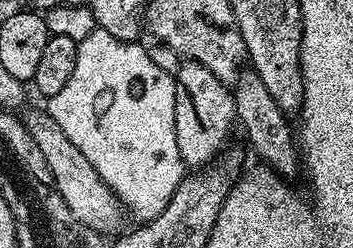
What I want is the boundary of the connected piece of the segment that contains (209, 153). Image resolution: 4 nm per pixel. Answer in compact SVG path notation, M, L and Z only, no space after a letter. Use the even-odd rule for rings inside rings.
M182 60L175 80L175 143L179 143L179 155L186 166L204 167L218 160L230 140L229 132L235 127L233 95L203 63Z

